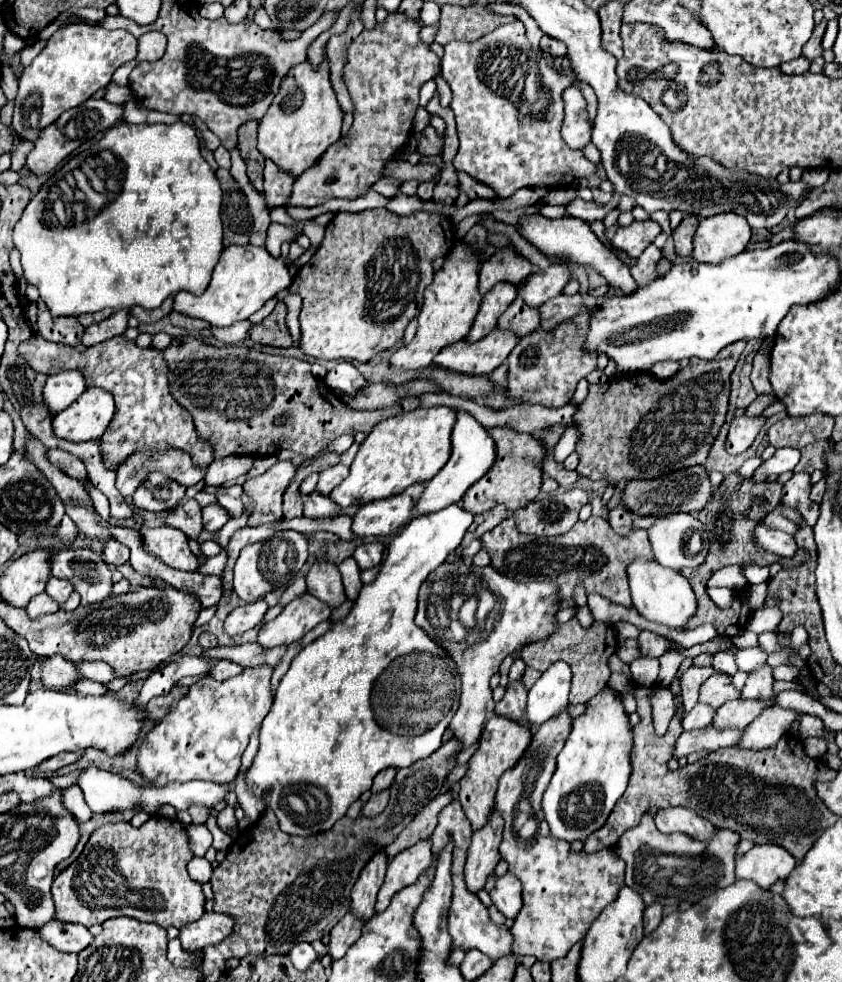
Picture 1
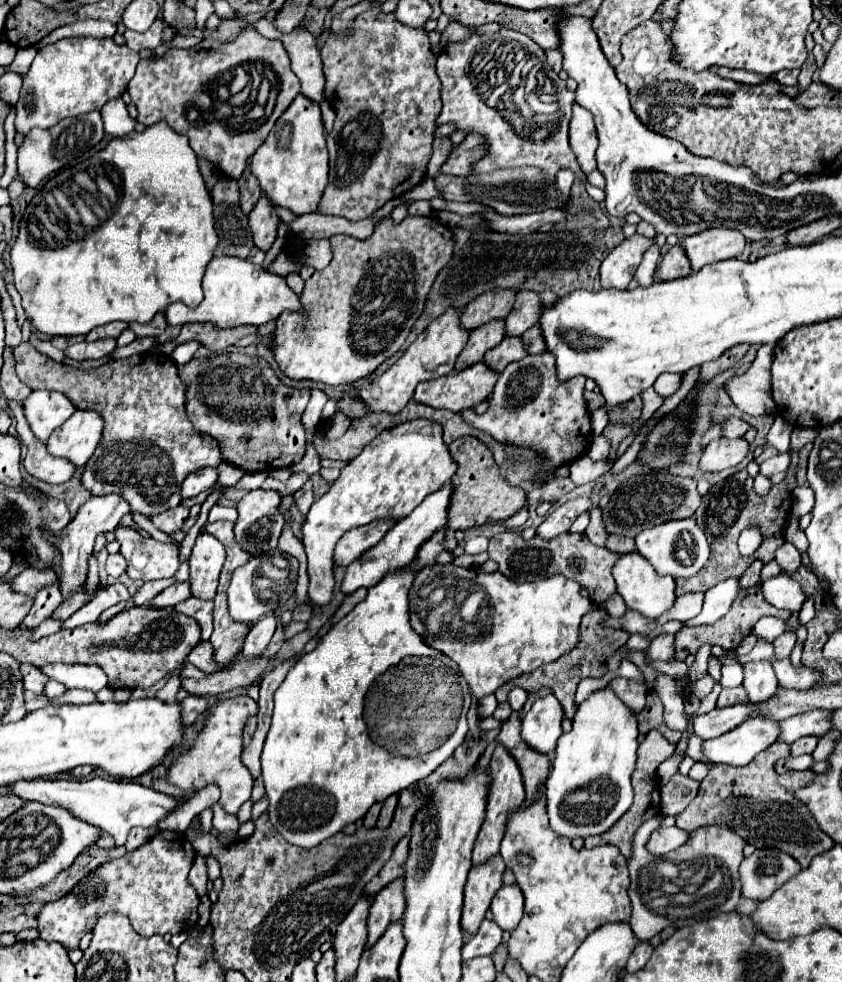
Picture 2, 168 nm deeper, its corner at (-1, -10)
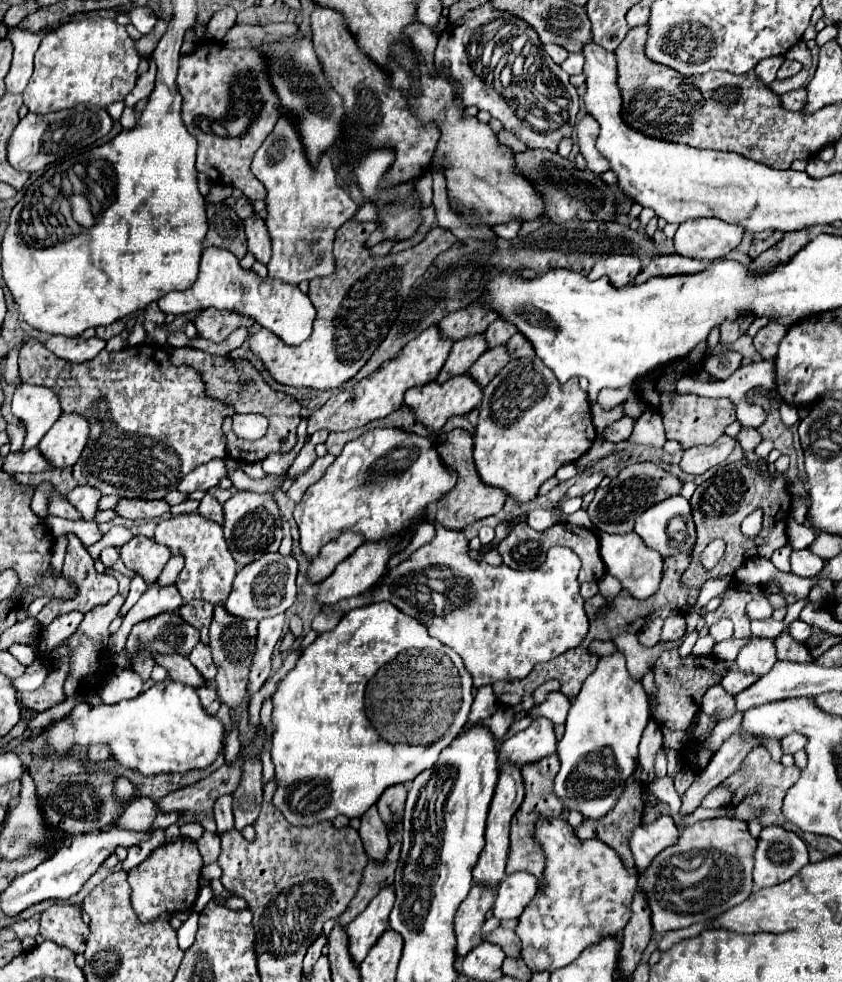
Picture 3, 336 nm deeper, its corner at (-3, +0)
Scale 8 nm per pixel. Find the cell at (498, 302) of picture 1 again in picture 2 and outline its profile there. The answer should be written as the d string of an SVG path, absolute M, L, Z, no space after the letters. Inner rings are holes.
M490 320L488 324L482 324L480 328L474 328L470 332L468 344L460 352L456 360L456 370L464 370L470 364L476 364L484 358L486 350L500 344L500 340L506 336L506 322L504 320Z

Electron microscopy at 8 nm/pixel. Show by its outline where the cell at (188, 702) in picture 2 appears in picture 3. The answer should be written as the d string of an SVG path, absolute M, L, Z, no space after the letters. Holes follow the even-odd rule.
M202 686L202 688L198 688L198 696L200 696L200 702L202 702L202 706L204 706L204 710L206 710L208 714L216 714L216 712L218 712L218 708L220 708L220 698L218 698L218 694L216 694L214 688Z

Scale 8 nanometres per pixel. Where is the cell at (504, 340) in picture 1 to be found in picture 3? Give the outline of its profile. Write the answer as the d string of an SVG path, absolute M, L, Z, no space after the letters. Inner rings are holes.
M466 374L452 378L450 382L444 382L444 384L432 382L426 386L418 386L404 394L404 406L408 406L414 412L416 422L424 424L426 430L434 432L434 434L442 430L442 426L448 422L448 418L466 416L468 412L478 408L480 400L482 400L482 390L478 390L478 386L474 386L474 382L470 382L470 378L466 378Z

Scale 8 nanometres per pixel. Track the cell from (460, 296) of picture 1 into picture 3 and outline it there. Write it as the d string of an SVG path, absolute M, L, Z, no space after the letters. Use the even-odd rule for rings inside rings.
M438 326L424 330L418 338L414 338L414 342L406 344L394 360L386 362L372 376L360 380L354 388L334 394L320 410L316 410L308 418L308 434L314 434L318 430L328 430L328 432L342 430L344 432L344 430L360 428L378 418L386 418L388 414L392 414L394 410L402 406L402 398L408 388L434 382L434 378L442 370L442 362L446 362L448 358L452 344L454 342L442 342L442 338L438 338Z

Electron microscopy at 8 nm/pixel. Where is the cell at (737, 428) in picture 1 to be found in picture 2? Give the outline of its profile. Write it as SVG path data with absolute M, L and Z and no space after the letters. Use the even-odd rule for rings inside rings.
M718 438L712 440L700 460L700 468L706 472L718 472L740 464L748 454L750 444L744 438Z

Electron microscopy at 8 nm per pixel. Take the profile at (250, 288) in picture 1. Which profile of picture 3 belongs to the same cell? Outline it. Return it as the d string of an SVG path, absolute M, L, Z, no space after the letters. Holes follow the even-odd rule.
M204 248L200 260L200 272L192 288L184 292L170 292L158 300L158 308L164 314L182 316L198 308L218 308L218 310L238 310L254 318L260 326L274 332L284 344L302 344L314 322L314 306L298 286L286 284L282 280L260 280L252 270L242 270L240 260L222 248Z

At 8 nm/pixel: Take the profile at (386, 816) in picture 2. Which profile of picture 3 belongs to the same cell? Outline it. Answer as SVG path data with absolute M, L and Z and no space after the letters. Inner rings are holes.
M398 784L398 786L390 786L382 798L378 800L378 812L382 816L382 820L390 826L402 820L404 814L404 802L406 802L406 794L408 794L408 784Z

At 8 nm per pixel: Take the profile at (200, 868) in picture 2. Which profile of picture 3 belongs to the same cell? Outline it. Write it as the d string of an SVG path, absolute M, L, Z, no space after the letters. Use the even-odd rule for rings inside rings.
M204 832L202 838L196 844L200 848L200 854L204 858L204 864L212 864L212 862L218 860L218 856L220 856L220 836L218 834Z

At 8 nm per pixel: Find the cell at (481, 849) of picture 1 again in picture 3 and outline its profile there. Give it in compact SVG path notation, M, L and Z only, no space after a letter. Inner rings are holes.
M474 884L466 900L460 904L454 916L454 934L456 934L456 960L464 958L474 946L482 942L482 924L486 912L492 908L496 898L494 888Z

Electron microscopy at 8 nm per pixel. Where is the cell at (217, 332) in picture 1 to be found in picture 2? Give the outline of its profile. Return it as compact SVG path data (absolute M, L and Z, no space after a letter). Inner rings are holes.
M197 341L184 342L184 344L176 346L176 350L170 354L170 358L172 358L176 364L184 364L184 362L188 362L188 360L194 356L194 352L196 352L200 346L202 346L202 344L198 344Z

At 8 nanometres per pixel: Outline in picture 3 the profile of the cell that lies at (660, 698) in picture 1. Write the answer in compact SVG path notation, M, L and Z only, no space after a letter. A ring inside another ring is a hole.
M678 648L664 650L652 666L654 680L656 680L656 686L658 686L658 694L656 694L658 718L670 730L688 730L692 726L696 714L700 712L702 696L706 694L706 690L710 686L722 682L722 678L730 670L730 666L732 666L732 662L718 660L714 656L694 656L694 654L690 654L686 658L680 658Z

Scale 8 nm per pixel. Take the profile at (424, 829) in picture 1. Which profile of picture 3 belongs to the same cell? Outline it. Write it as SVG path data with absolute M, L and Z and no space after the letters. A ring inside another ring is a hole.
M392 844L388 858L386 858L386 866L374 866L372 862L368 862L368 866L364 868L360 886L356 896L350 900L348 908L344 910L344 914L338 916L338 924L342 928L346 928L358 914L362 914L366 910L366 906L370 904L370 900L386 886L394 884L394 870L396 870L396 862L398 862L398 852L400 852L400 844Z

